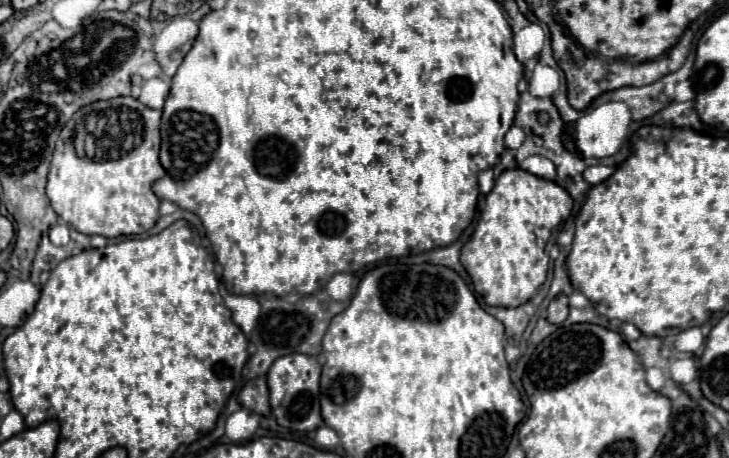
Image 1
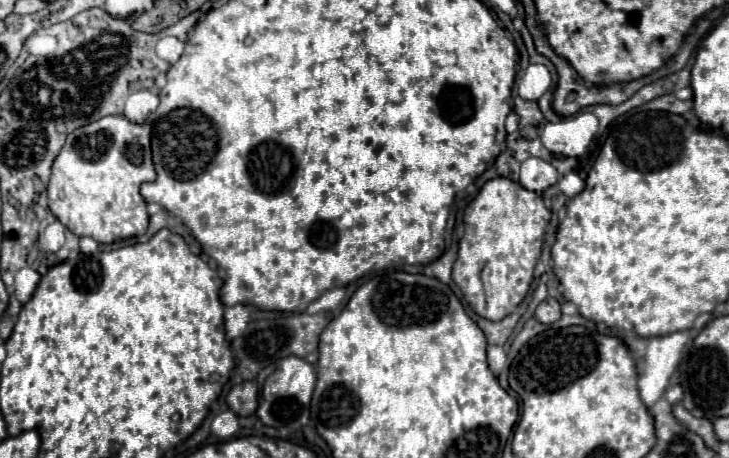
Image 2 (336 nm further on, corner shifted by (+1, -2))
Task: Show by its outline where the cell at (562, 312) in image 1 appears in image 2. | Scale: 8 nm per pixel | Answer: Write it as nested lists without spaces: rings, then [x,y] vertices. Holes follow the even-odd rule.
[[[547,297],[547,299],[537,307],[535,317],[537,317],[537,321],[541,321],[541,323],[545,323],[545,325],[559,321],[559,319],[561,319],[561,305],[559,305],[559,301],[553,299],[553,297]]]

